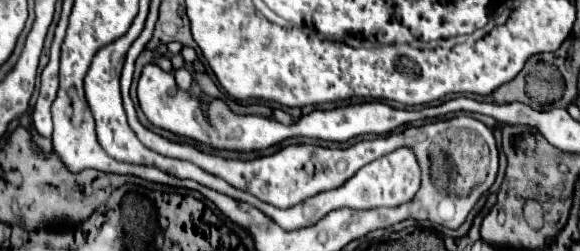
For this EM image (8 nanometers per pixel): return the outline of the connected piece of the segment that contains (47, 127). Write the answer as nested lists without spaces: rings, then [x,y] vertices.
[[[33,108],[33,124],[35,124],[35,130],[45,136],[45,138],[51,138],[53,132],[53,122],[51,112],[41,112],[41,108]]]

